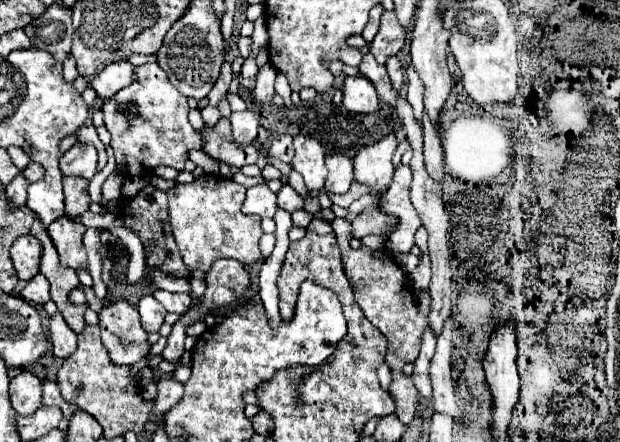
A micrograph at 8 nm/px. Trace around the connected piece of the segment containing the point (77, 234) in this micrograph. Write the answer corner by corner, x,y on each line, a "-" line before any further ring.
65,215
61,219
55,219
47,229
63,267
71,267
71,269
87,267
87,255
83,247
85,229
87,229
85,225
71,221

